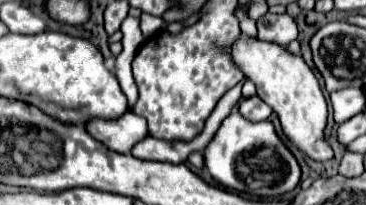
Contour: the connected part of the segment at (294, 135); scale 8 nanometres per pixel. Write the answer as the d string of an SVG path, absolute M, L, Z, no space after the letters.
M240 35L240 39L234 41L234 47L230 47L230 57L242 69L244 77L248 77L256 85L258 97L274 109L284 133L302 153L310 155L316 161L326 161L334 157L330 145L324 141L324 127L328 117L326 99L316 75L300 55L292 55L286 47L280 47L278 43Z

